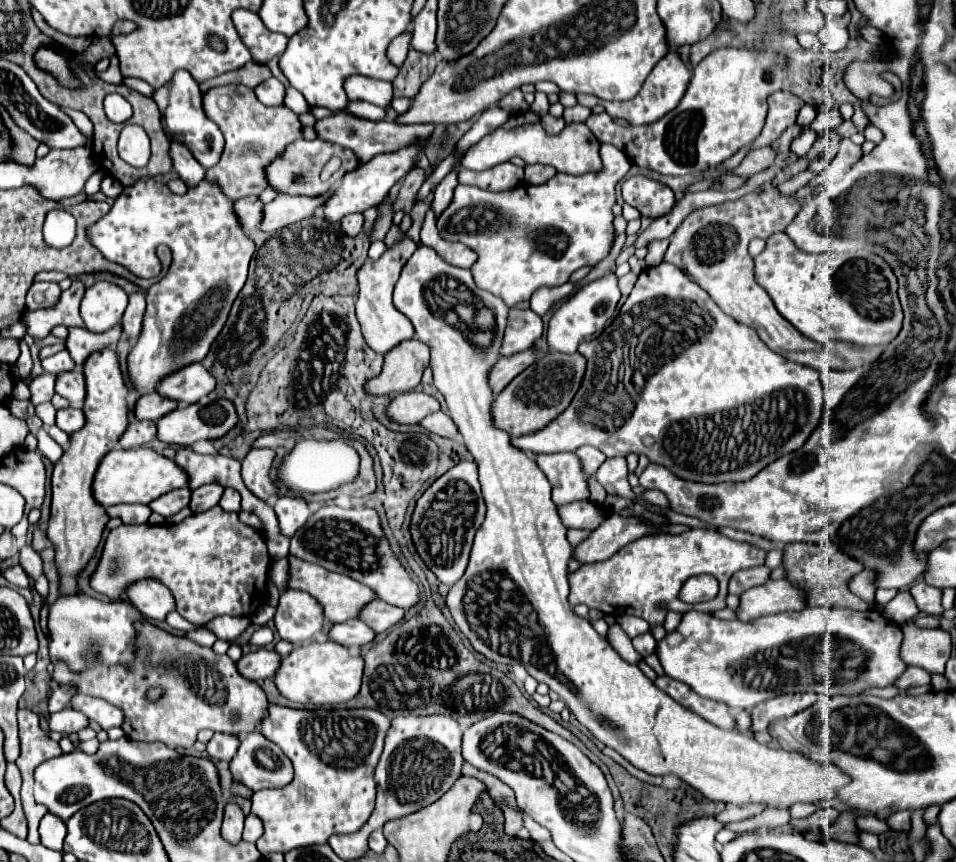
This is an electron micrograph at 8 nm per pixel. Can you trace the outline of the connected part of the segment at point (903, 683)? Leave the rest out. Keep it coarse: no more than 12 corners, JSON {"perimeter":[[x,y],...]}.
{"perimeter":[[908,667],[898,689],[910,689],[918,685],[930,685],[926,669]]}

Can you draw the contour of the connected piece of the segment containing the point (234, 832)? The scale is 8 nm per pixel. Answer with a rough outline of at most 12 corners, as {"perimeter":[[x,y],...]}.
{"perimeter":[[226,805],[222,837],[230,843],[242,839],[242,809]]}

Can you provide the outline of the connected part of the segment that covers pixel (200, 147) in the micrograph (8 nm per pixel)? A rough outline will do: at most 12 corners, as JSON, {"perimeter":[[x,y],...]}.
{"perimeter":[[178,71],[152,99],[172,141],[204,169],[224,149],[198,83]]}

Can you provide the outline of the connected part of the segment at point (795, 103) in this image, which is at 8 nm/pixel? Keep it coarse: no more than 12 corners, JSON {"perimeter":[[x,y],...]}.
{"perimeter":[[790,92],[768,97],[764,131],[754,149],[772,145],[796,121],[804,101]]}

